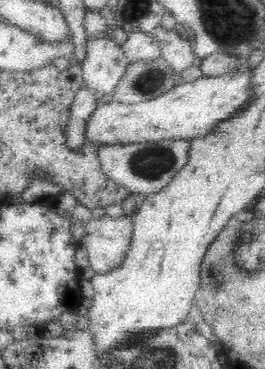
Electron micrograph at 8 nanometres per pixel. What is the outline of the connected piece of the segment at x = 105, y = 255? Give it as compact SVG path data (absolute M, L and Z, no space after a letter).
M131 212L112 217L103 215L99 218L83 216L82 255L85 255L90 266L101 275L104 275L121 265L126 258L133 235L133 221Z

